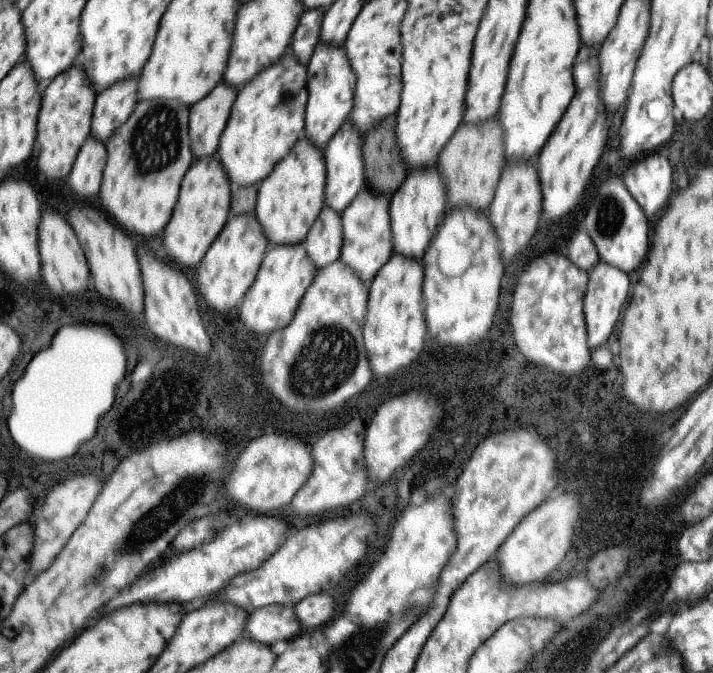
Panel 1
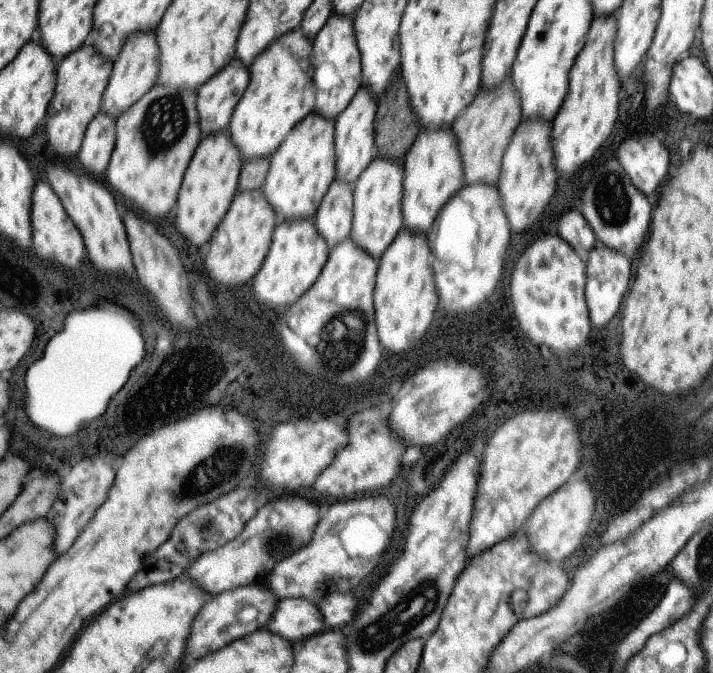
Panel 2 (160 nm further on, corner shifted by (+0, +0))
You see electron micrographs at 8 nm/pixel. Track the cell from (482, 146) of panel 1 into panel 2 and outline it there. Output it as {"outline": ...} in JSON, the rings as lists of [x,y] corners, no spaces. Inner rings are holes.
{"outline":[[[509,75],[506,76],[505,81],[501,81],[496,87],[478,90],[474,101],[463,110],[459,118],[453,123],[454,131],[460,142],[460,151],[466,170],[464,180],[467,182],[465,184],[497,182],[505,147],[509,144],[515,127],[520,123],[521,116],[520,98],[513,88]]]}

